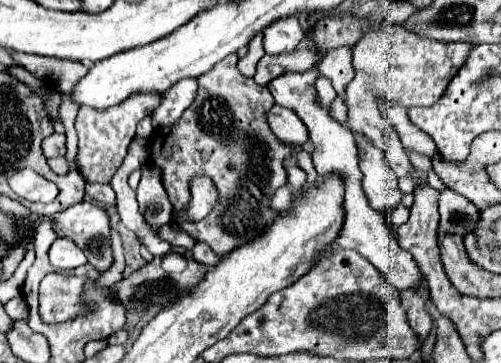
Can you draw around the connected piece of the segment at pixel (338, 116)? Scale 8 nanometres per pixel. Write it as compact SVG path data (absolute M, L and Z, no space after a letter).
M336 97L336 99L332 101L332 105L330 105L330 117L336 119L338 123L346 125L346 105L344 105L342 97Z

